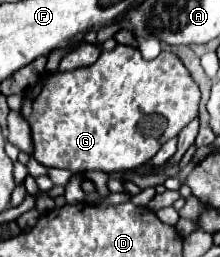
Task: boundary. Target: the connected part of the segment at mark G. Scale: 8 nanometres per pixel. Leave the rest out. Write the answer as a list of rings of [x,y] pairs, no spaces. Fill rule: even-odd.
[[[116,45],[112,51],[102,51],[90,67],[46,75],[23,96],[22,115],[32,129],[34,159],[44,167],[78,171],[132,171],[148,163],[158,149],[176,137],[194,115],[198,115],[200,89],[178,55],[162,51],[156,59],[142,59],[140,51],[126,45]]]

